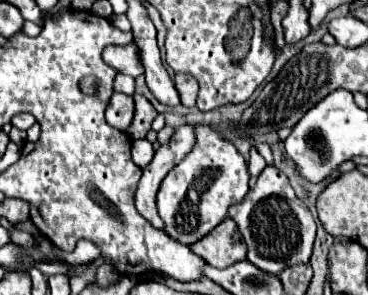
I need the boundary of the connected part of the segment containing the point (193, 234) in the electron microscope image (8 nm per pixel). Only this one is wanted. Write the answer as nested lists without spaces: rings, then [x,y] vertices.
[[[195,125],[195,149],[175,165],[157,193],[157,211],[165,221],[165,233],[181,245],[193,245],[227,219],[227,209],[241,203],[249,191],[249,171],[241,153],[209,125]]]

